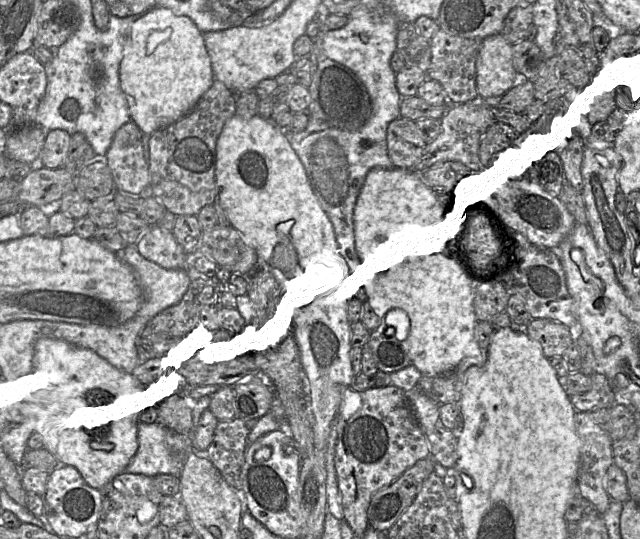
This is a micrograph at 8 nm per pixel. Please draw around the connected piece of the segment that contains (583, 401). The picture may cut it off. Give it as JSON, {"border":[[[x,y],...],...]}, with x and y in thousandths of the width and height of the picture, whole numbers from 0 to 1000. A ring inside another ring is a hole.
{"border":[[[927,690],[922,701],[923,722],[919,727],[889,735],[898,761],[920,764],[930,755],[955,755],[961,750],[963,735],[947,698]]]}

